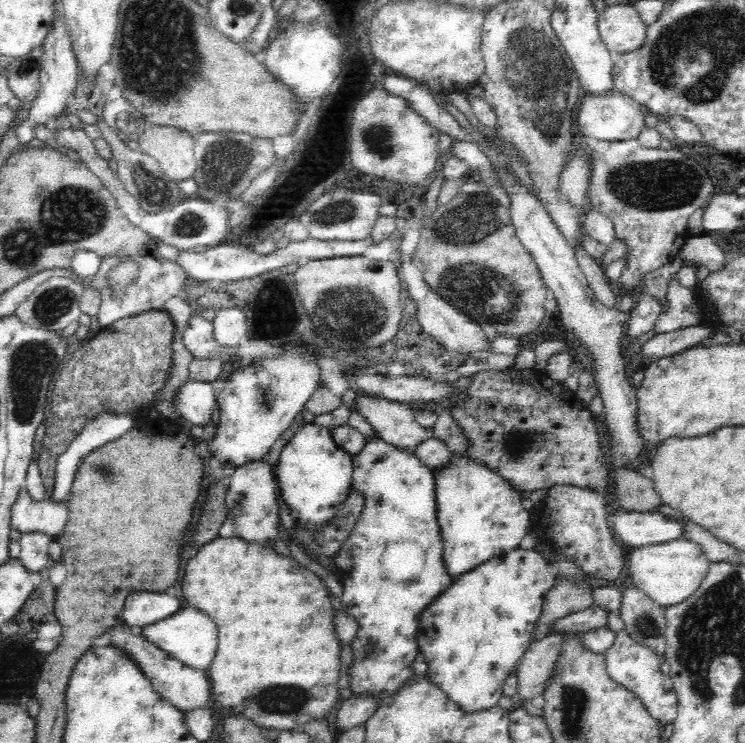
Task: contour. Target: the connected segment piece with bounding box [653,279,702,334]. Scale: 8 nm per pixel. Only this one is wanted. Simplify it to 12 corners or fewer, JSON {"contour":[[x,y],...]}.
{"contour":[[668,284],[654,324],[664,334],[702,324],[693,290]]}

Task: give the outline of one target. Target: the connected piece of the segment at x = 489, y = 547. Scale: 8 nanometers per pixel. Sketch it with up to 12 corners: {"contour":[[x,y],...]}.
{"contour":[[460,455],[435,479],[452,580],[520,546],[530,511]]}

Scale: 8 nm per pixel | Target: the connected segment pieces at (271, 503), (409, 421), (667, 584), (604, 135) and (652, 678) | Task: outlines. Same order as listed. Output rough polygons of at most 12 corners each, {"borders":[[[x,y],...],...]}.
{"borders":[[[266,459],[226,481],[234,535],[270,546],[280,535],[276,482]],[[357,393],[357,408],[384,442],[415,455],[432,430],[406,403]],[[684,538],[635,548],[631,586],[664,608],[695,594],[711,563]],[[617,90],[584,94],[579,133],[607,142],[637,139],[639,102]],[[620,631],[606,654],[614,682],[661,726],[678,699],[665,658]]]}

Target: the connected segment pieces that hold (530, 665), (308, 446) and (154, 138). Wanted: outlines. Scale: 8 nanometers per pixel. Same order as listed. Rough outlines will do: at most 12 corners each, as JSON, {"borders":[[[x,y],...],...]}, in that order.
{"borders":[[[562,634],[534,641],[514,672],[520,700],[540,699]],[[306,423],[275,470],[295,525],[321,533],[352,492],[353,457]],[[147,126],[138,150],[182,183],[195,174],[186,130]]]}

